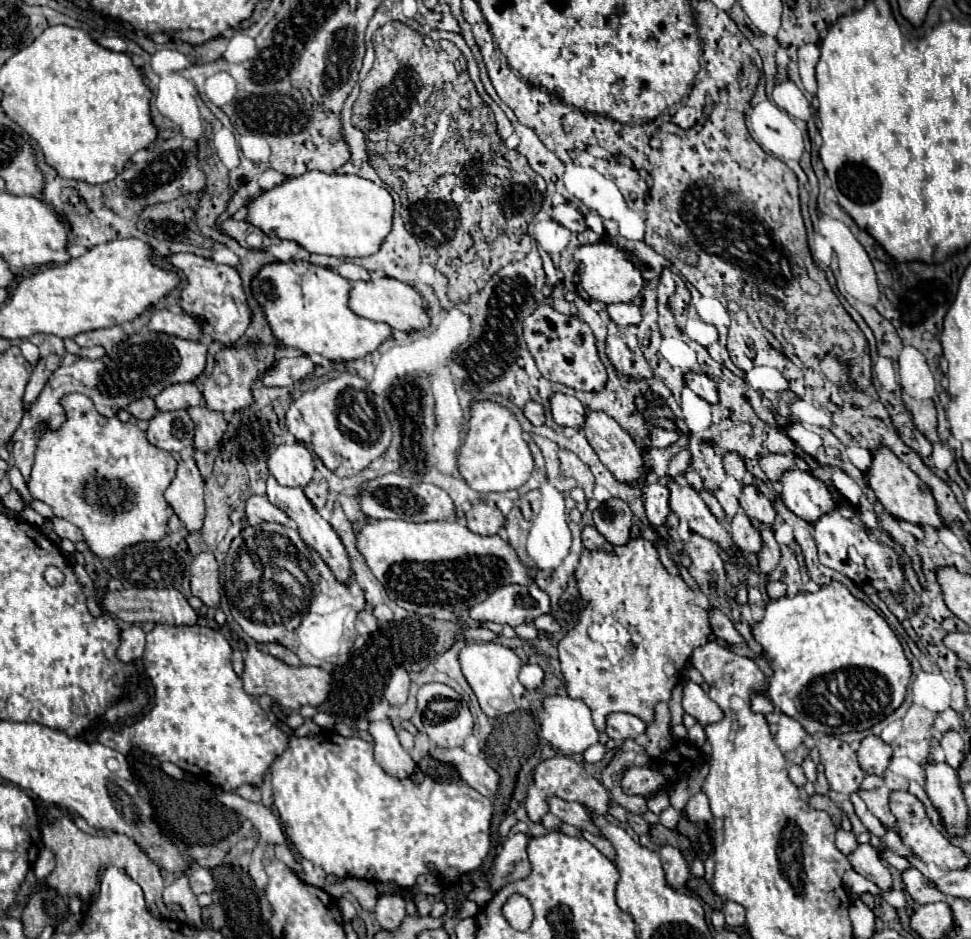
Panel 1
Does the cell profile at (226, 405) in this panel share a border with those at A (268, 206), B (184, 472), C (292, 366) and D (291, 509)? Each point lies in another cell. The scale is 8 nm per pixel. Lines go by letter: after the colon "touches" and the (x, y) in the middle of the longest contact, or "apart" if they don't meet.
A: apart
B: apart
C: touches (267, 370)
D: apart

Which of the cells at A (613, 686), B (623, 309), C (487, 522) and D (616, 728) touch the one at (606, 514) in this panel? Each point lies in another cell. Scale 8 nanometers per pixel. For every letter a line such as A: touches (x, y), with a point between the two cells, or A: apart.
A: touches (622, 544)
B: apart
C: apart
D: apart

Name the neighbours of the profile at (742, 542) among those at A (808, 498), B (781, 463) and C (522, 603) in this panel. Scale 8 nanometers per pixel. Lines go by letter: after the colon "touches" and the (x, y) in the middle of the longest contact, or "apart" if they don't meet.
A: apart
B: apart
C: apart

